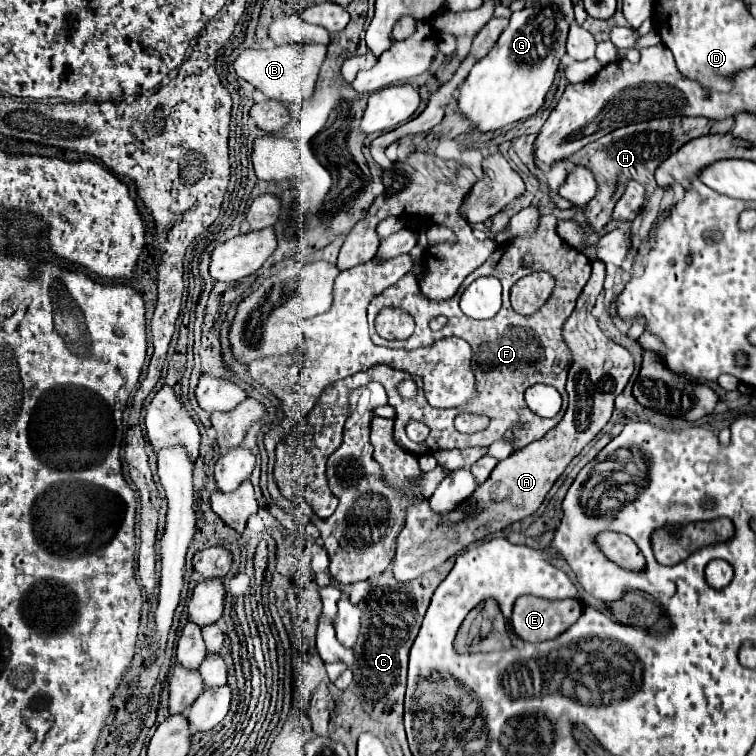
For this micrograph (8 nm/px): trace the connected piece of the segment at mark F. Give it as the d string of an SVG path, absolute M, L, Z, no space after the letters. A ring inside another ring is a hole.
M543 215L539 231L537 231L537 235L533 239L515 239L515 241L509 241L505 245L499 245L497 247L499 251L493 253L479 269L475 269L463 281L459 297L461 297L463 289L471 281L475 281L479 275L493 275L493 277L497 277L503 283L503 307L501 307L501 313L497 313L493 319L487 319L487 321L469 319L459 309L459 297L453 297L453 299L447 299L447 301L429 301L429 299L425 299L421 289L419 289L419 283L413 275L405 275L405 279L401 279L393 287L387 287L381 295L377 295L371 301L371 305L369 305L369 327L371 327L371 339L377 345L417 349L419 345L431 345L431 341L443 339L447 335L455 335L455 337L465 339L471 345L471 349L473 349L473 371L475 371L475 379L477 379L479 397L473 403L469 403L465 407L459 407L459 409L433 409L427 403L427 399L425 399L422 380L407 372L395 369L391 365L375 365L369 371L363 371L365 373L363 383L381 381L381 385L387 389L389 405L397 411L397 417L395 417L395 439L397 439L397 443L401 443L401 447L411 445L409 439L405 437L405 425L409 421L427 423L427 427L431 429L423 449L421 447L405 447L407 451L417 453L417 455L433 453L435 449L465 449L465 447L475 447L475 445L489 447L493 441L501 439L507 429L513 429L513 443L515 443L515 451L518 451L521 447L529 445L531 441L541 439L549 429L553 429L561 421L561 417L565 415L565 409L567 409L565 383L567 383L567 371L571 367L571 351L569 351L561 331L563 331L565 321L569 319L569 315L575 309L577 297L581 295L585 283L589 281L591 261L583 253L573 251L573 247L569 247L565 241L561 241L561 237L555 231L555 225L557 225L557 219L553 215ZM525 255L535 257L531 267L519 267L519 257L525 257ZM533 271L547 271L547 273L551 273L553 279L555 279L555 291L553 291L551 299L547 301L547 305L543 307L543 315L529 315L529 317L525 317L525 315L519 315L519 313L513 311L513 307L509 303L509 291L515 285L515 281L519 281L521 277L525 277L527 273L533 273ZM383 307L401 307L407 313L411 313L413 319L415 319L415 333L413 333L413 337L409 337L405 341L387 341L387 339L379 337L377 331L375 331L373 321L375 321L375 315L379 313L379 309L383 309ZM437 315L445 315L449 319L449 323L441 331L431 331L429 329L429 321L433 317L437 317ZM406 378L412 378L416 381L419 388L417 399L411 399L411 401L401 401L399 399L399 393L397 393L395 385L397 385L397 381ZM535 383L553 385L563 395L563 407L557 413L557 417L543 419L543 417L535 415L527 407L527 403L523 399L523 393L525 393L525 389L529 385L535 385ZM461 411L487 415L491 419L489 427L485 431L475 433L475 435L461 435L453 427L453 419Z

